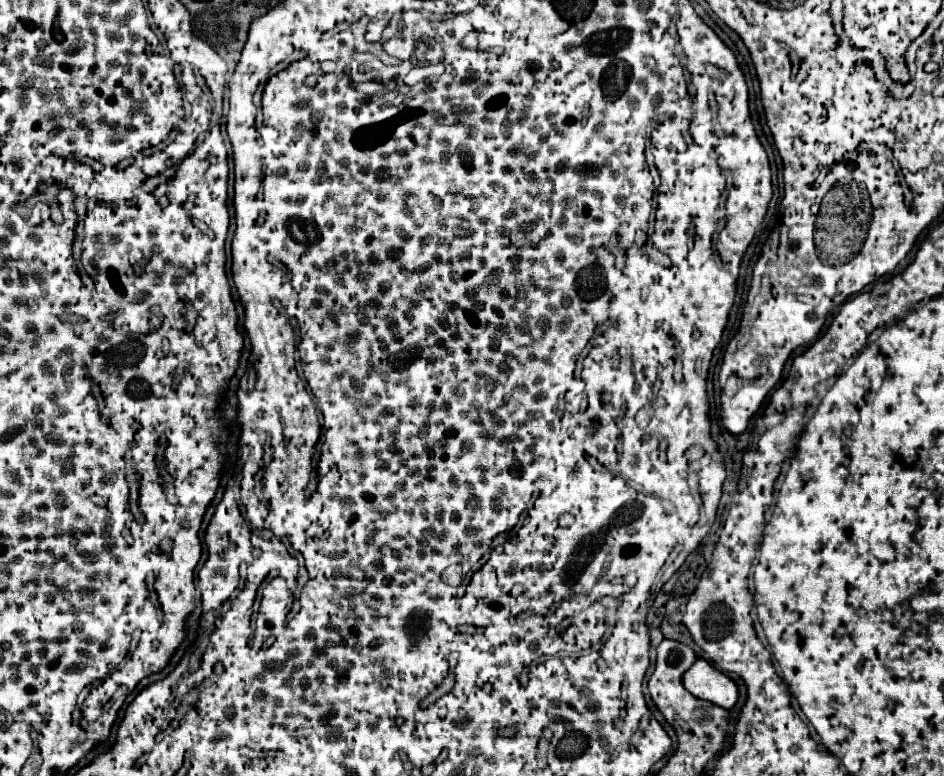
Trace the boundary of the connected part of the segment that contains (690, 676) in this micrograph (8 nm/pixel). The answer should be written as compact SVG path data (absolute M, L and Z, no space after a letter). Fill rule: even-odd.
M698 659L682 677L682 685L698 699L710 701L718 707L732 709L738 701L738 687L736 683L724 675L722 671L714 669L712 663L706 659Z

